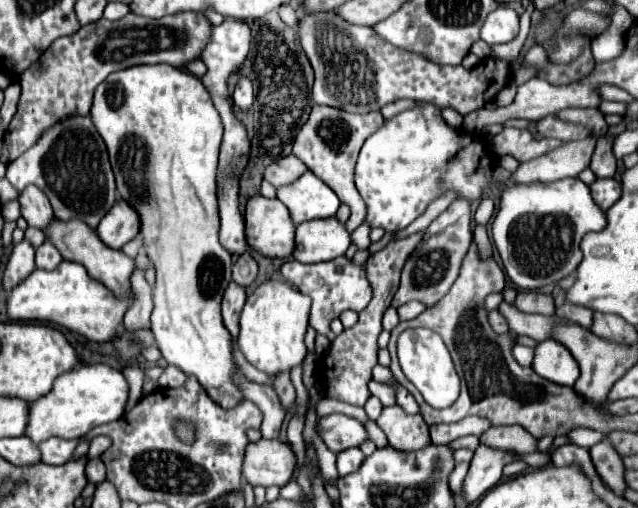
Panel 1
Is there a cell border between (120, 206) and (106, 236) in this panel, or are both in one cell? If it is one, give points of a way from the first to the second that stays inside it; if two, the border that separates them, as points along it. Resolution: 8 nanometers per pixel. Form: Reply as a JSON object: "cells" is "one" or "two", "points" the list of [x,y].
{"cells":"one","points":[[114,221]]}

